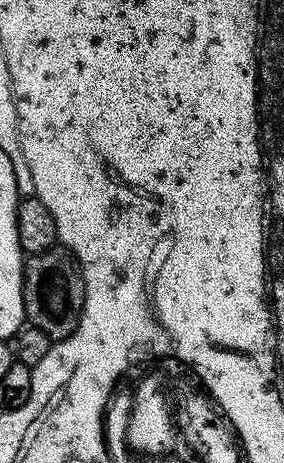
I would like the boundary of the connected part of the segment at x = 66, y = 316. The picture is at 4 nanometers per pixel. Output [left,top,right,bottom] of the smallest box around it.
[23,248,85,340]

